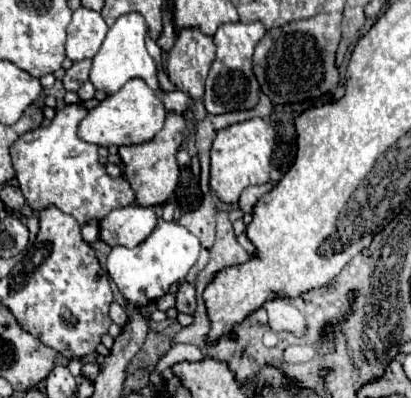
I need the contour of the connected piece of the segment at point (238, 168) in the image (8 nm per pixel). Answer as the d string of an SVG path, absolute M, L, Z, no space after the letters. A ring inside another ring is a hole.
M247 119L243 123L221 129L211 147L211 189L229 205L237 205L239 195L249 185L263 185L269 181L271 155L275 147L275 129L265 119Z

